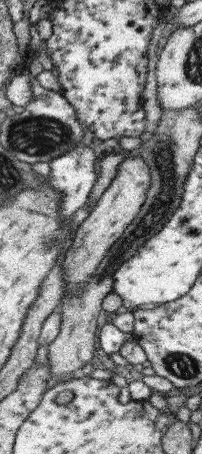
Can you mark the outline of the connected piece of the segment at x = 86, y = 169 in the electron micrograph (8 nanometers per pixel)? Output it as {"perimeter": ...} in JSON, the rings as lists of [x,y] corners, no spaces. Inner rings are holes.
{"perimeter":[[[80,144],[49,161],[51,174],[48,181],[57,192],[63,193],[61,214],[66,223],[88,201],[98,177],[98,160],[89,146]]]}

